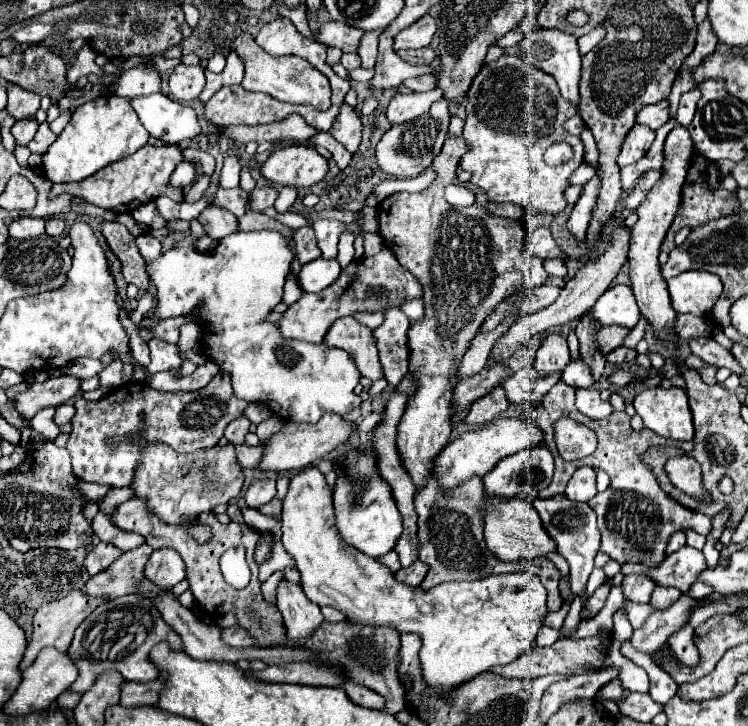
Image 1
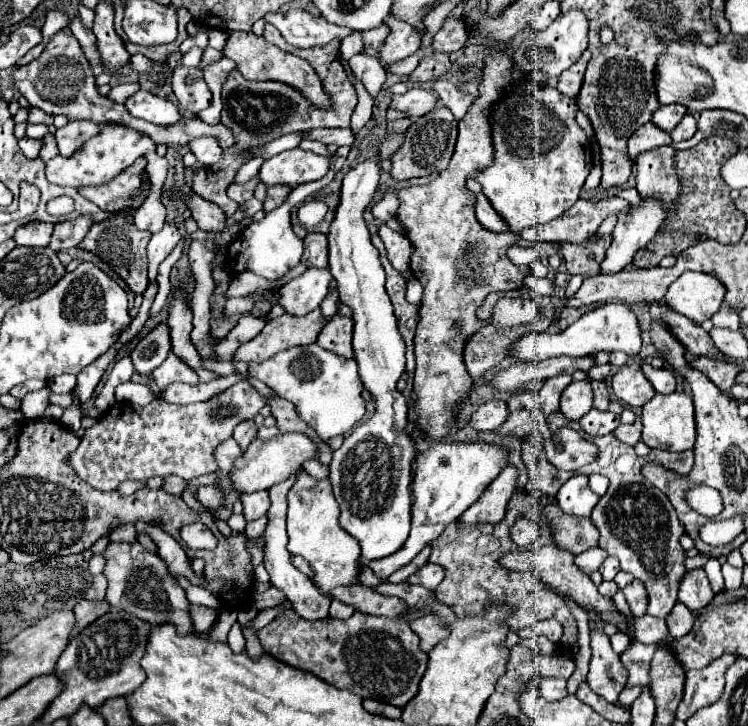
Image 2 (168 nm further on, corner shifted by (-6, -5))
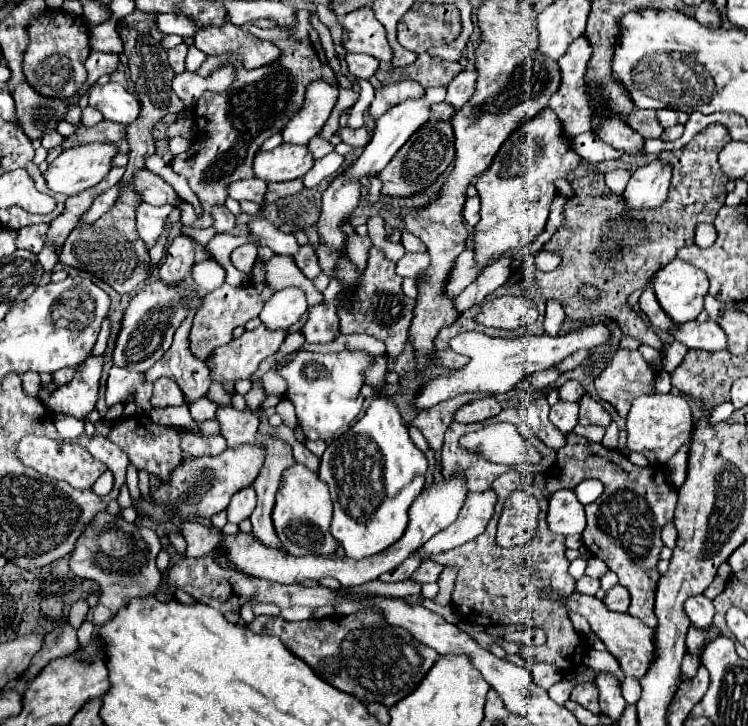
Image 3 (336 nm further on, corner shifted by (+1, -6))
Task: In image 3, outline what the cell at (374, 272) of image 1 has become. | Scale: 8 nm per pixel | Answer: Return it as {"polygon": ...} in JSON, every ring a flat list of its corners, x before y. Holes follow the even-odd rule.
{"polygon":[[258,326,256,330,244,332,240,338,218,346,212,356,208,358,208,370,212,382,236,382,236,380,250,380,250,376,258,370,258,364,274,354,286,332,266,330,266,326]]}

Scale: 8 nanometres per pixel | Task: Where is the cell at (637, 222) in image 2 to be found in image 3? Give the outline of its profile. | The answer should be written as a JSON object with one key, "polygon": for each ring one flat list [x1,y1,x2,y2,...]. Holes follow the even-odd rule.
{"polygon":[[654,158,652,162,648,162,646,166,640,166,626,190,624,190,624,198,628,206,634,208,658,208,668,194,670,188,670,178,672,178,672,164,660,158]]}

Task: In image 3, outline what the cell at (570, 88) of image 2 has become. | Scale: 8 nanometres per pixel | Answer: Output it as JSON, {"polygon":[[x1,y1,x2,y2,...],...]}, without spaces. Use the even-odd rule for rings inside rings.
{"polygon":[[580,36,576,38,576,42,570,44,570,48,566,50,566,54,558,60,560,64,560,70,562,70,562,86,560,86,560,92,550,98,550,110,556,114,556,118,560,120,564,132,570,132,572,136,578,136,582,132,590,132,592,130,592,112,590,112,590,106,588,106,588,94,586,94,586,80,584,80,584,74,586,74,586,64,592,56,592,46,588,42,586,36]]}

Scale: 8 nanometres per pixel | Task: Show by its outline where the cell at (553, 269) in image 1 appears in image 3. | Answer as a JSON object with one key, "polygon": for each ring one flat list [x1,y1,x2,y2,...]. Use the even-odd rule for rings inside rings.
{"polygon":[[542,250,542,252,536,256,536,268,542,270,542,272,550,272,550,270,554,270,558,264,560,264,560,256,558,256,556,252,546,252,546,250]]}

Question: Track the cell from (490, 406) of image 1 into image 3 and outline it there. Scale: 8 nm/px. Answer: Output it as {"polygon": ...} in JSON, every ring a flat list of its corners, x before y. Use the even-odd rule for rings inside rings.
{"polygon":[[494,396,488,398,478,398,474,402,468,402,464,406,460,406,454,414,454,420,462,422,462,424,470,424,470,422,482,422,488,418,494,418,500,412,500,402]]}

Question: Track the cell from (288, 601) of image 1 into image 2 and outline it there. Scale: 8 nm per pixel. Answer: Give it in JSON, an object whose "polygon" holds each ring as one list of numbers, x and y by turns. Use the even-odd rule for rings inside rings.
{"polygon":[[295,477,285,479,283,483,273,485,273,489,269,489,269,497,271,497,271,509,269,509,269,523,265,529,265,569,271,577,271,583,287,597,287,601,293,605,293,611,309,621,317,621,317,619,325,619,329,615,329,597,321,595,321,591,311,583,311,579,307,575,303,575,301,571,297,571,291,565,291,553,287,551,287,533,285,533,285,513,287,513,287,491,291,489]]}

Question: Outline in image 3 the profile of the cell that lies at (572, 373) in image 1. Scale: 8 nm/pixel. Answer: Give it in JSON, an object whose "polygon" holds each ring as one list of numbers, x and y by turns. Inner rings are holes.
{"polygon":[[556,402,550,408,550,422,562,432,568,434,578,424,578,402]]}

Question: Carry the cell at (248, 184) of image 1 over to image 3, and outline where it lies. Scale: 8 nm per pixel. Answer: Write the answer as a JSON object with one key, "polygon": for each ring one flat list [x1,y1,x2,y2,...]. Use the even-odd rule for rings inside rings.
{"polygon":[[183,226,181,230,194,238,194,240,202,246,205,246,210,239,216,235,212,227,204,230,196,230,191,227]]}

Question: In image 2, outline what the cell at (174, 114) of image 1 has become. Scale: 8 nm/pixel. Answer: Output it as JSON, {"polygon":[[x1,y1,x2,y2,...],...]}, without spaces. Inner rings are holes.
{"polygon":[[139,89,135,95,131,95,125,101,125,107,133,117,141,117,149,123,161,125,161,127,171,127,183,121,183,115,179,113,179,107,171,103,165,97,159,97,155,93]]}

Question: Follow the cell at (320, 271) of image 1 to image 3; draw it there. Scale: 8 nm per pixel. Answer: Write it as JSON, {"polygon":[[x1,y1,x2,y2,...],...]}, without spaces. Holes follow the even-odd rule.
{"polygon":[[300,288,278,290,262,308,260,320,268,330,286,330,296,324,308,310,306,296]]}

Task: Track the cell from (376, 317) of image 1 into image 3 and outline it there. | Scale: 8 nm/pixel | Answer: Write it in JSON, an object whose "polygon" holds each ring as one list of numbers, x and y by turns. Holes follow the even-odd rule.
{"polygon":[[274,254,268,262,264,262,264,270,266,270,266,282,274,290,282,290,282,288,288,288,288,286,296,286,296,288,300,288,306,294,308,304,324,302,324,296,312,286,312,280,306,280,304,278,304,274,294,264,292,256]]}

